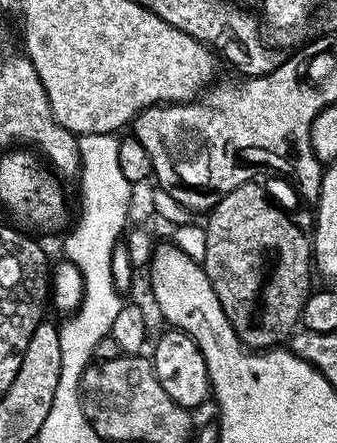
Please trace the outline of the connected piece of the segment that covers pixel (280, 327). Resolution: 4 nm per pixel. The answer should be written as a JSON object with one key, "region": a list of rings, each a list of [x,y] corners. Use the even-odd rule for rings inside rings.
{"region":[[[257,180],[239,182],[236,188],[232,188],[232,192],[222,196],[221,200],[214,205],[213,210],[209,211],[207,218],[210,219],[206,222],[206,259],[201,259],[200,265],[206,271],[208,280],[220,300],[220,308],[224,308],[224,316],[228,318],[232,328],[238,333],[243,346],[257,351],[281,347],[285,343],[282,341],[286,337],[287,341],[295,333],[296,327],[299,325],[302,317],[302,309],[306,303],[306,297],[312,292],[312,285],[310,286],[310,274],[312,275],[312,238],[308,233],[307,223],[305,226],[300,219],[293,218],[284,207],[277,206],[266,195],[265,188]]]}

